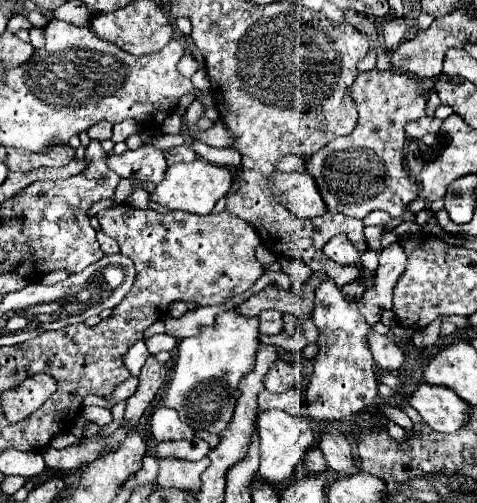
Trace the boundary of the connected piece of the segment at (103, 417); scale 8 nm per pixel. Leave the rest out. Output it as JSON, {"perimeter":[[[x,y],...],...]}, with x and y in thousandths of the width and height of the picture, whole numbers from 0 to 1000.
{"perimeter":[[[189,807],[189,811],[176,811],[172,823],[180,831],[189,831],[193,839],[218,847],[218,843],[231,843],[235,839],[235,819],[226,811],[205,811],[205,807]]]}

